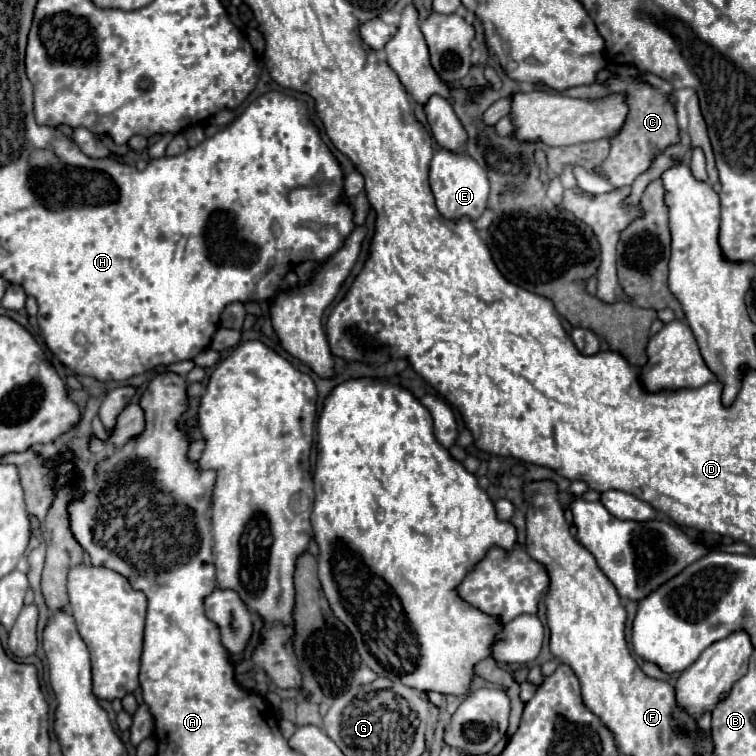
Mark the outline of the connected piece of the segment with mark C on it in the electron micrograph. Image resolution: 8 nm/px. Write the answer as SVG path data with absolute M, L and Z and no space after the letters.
M608 66L610 78L606 82L594 82L590 86L578 86L564 94L572 98L582 100L602 100L610 94L622 94L628 104L628 116L624 120L624 126L610 136L610 154L602 166L602 172L606 174L608 182L614 186L632 186L632 182L644 174L652 162L672 144L680 142L680 130L676 122L676 106L670 100L670 96L646 82L638 80L640 70L636 66Z

